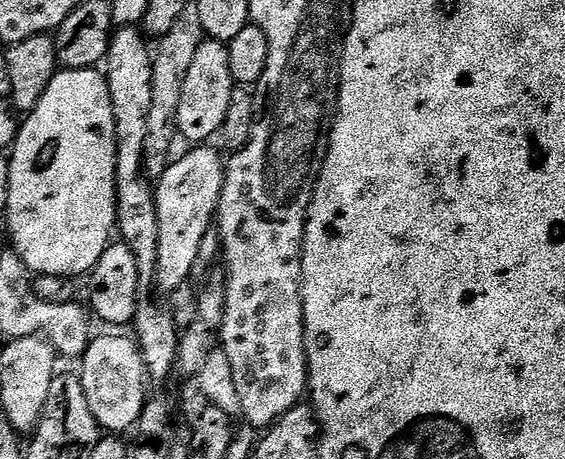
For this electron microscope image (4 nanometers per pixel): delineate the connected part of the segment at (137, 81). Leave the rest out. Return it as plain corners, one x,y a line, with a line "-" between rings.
132,26
113,31
106,57
106,79
112,95
116,119
116,223
123,243
136,254
141,277
156,274
156,251
160,245
160,227
156,225
156,198
150,184
144,181
140,167
146,163
144,143
151,110
152,55
144,45
145,37

